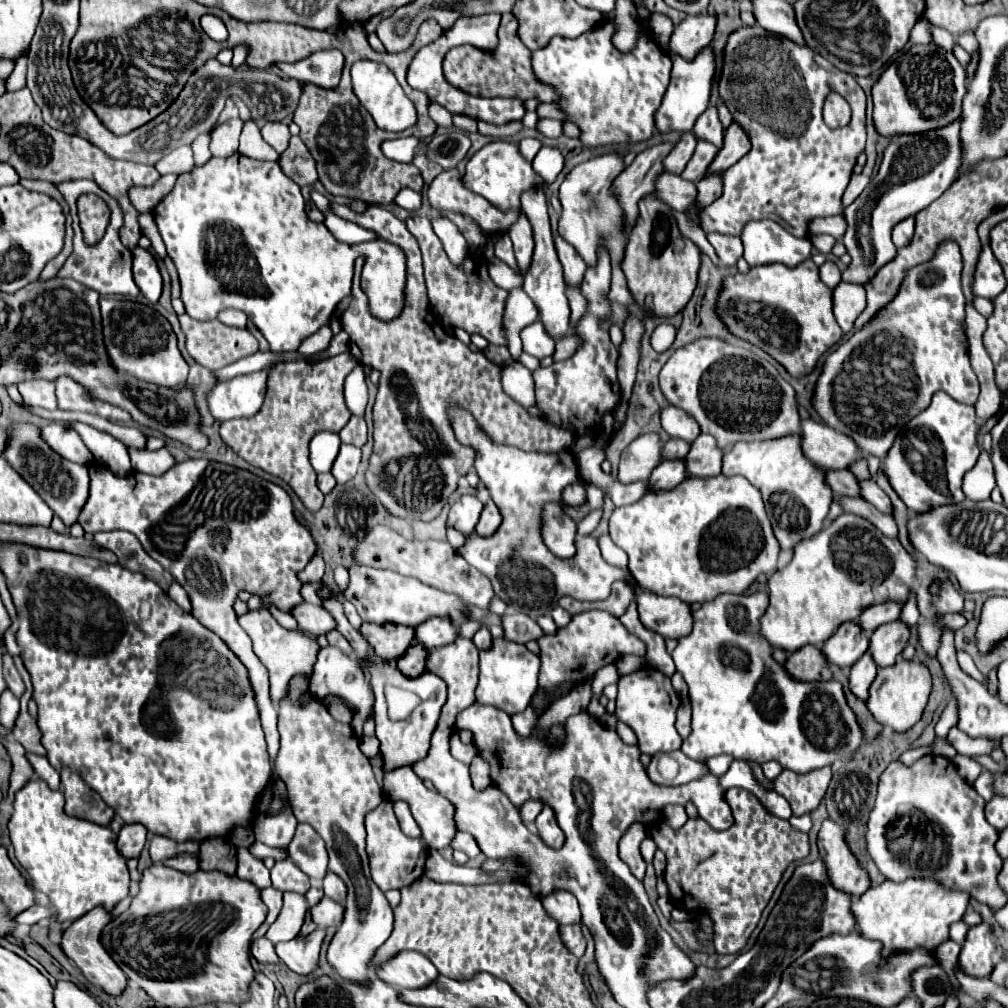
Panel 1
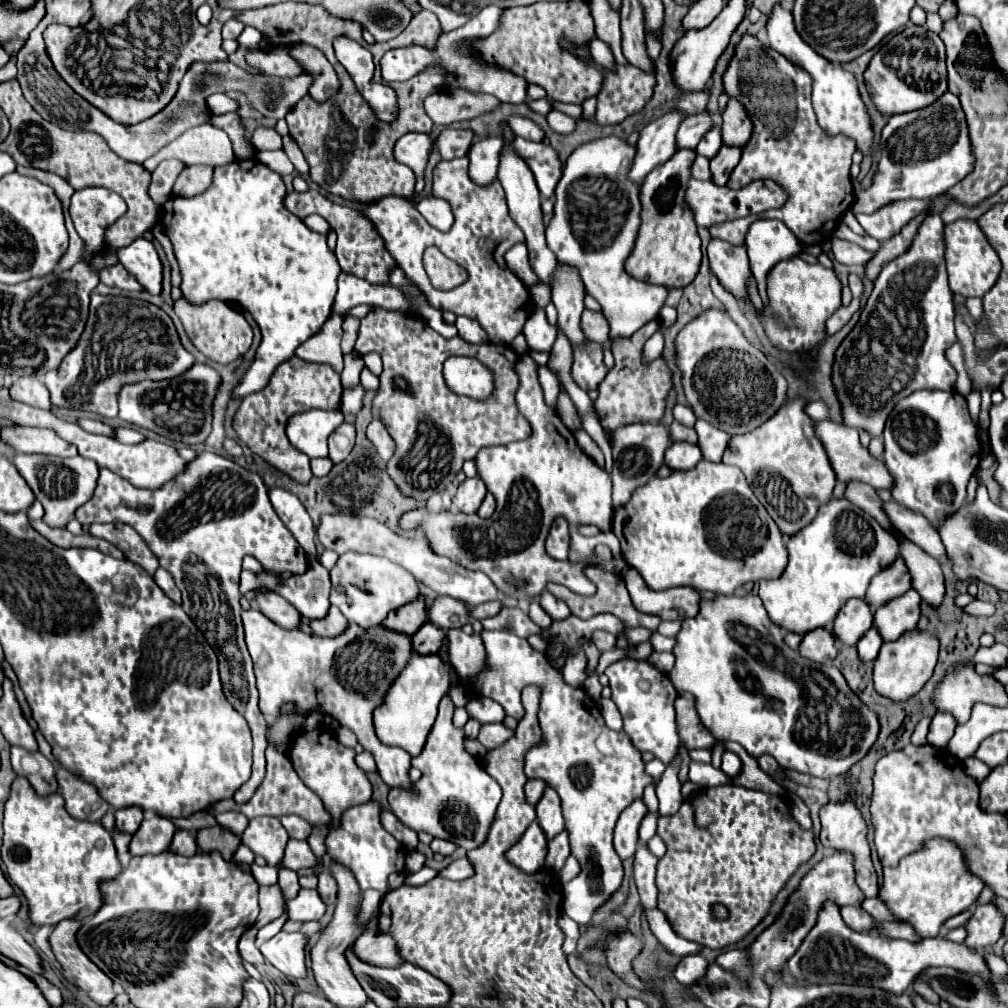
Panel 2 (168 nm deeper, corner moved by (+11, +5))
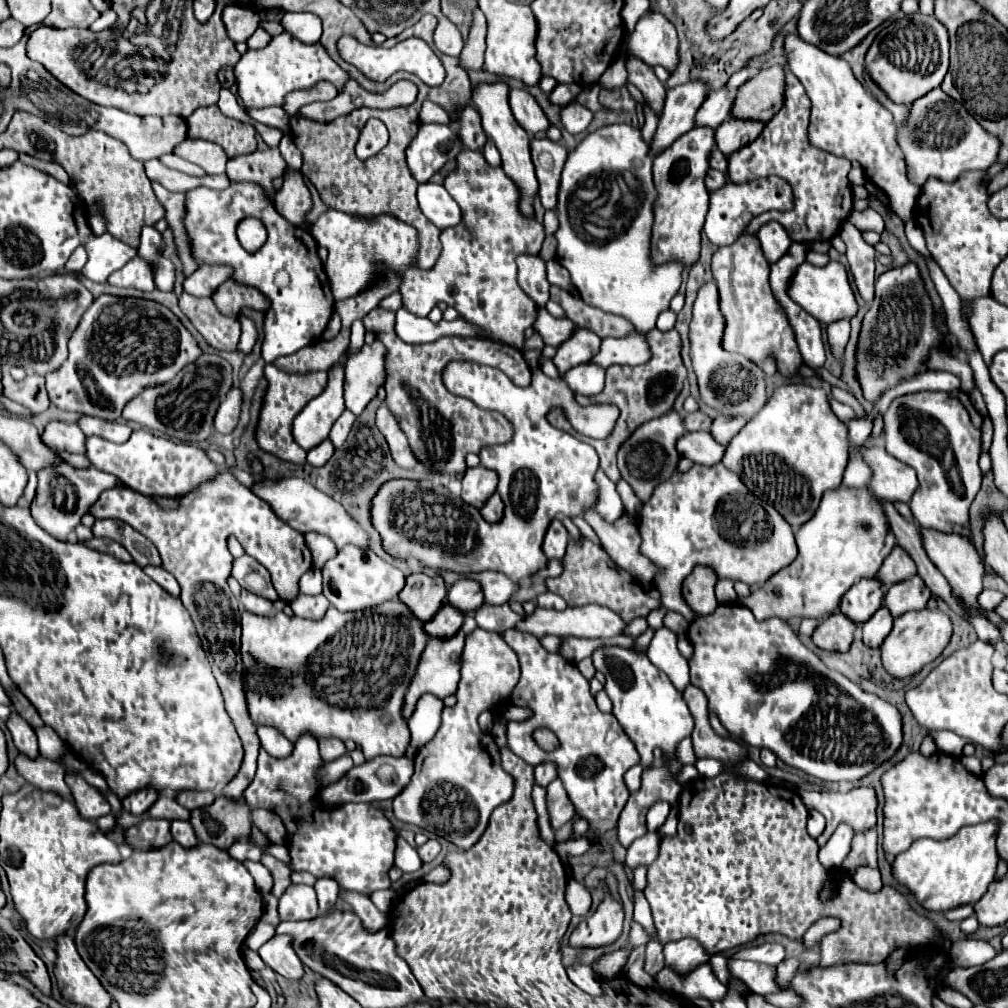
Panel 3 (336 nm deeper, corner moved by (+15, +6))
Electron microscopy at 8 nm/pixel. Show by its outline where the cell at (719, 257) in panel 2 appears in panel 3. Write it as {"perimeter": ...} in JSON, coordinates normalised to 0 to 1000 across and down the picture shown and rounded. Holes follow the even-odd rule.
{"perimeter":[[[735,234],[731,240],[715,244],[705,256],[705,270],[713,286],[715,310],[719,313],[719,347],[747,355],[751,361],[755,361],[763,349],[767,349],[771,367],[781,375],[793,375],[791,365],[797,361],[797,357],[791,347],[787,327],[783,327],[783,319],[779,319],[779,312],[765,292],[763,262],[751,244],[751,236]]]}

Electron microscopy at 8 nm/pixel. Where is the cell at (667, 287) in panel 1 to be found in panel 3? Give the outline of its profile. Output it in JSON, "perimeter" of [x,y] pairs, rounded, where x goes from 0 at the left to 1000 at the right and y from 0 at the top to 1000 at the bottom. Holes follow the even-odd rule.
{"perimeter":[[[688,127],[684,129],[684,133],[680,133],[680,137],[672,137],[672,141],[664,145],[664,149],[658,149],[648,159],[648,183],[652,188],[652,196],[648,200],[648,230],[646,230],[644,256],[650,264],[656,264],[660,260],[676,260],[678,266],[684,266],[693,258],[693,232],[695,232],[699,212],[703,206],[703,196],[701,196],[701,187],[697,183],[697,177],[699,177],[699,169],[703,167],[701,155],[707,145],[709,145],[707,129]]]}

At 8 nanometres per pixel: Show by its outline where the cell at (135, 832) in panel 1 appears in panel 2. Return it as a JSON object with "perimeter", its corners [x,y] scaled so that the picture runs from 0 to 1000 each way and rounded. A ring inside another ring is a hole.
{"perimeter":[[[140,801],[118,803],[118,805],[114,805],[114,814],[116,814],[114,816],[116,822],[120,822],[124,826],[134,826],[142,814],[142,805],[140,805]]]}

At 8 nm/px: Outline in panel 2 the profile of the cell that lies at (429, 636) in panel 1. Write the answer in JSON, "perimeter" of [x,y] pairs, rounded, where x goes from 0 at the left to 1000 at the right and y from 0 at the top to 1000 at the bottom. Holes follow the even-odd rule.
{"perimeter":[[[434,592],[426,602],[426,616],[441,626],[465,618],[465,604],[455,594]]]}

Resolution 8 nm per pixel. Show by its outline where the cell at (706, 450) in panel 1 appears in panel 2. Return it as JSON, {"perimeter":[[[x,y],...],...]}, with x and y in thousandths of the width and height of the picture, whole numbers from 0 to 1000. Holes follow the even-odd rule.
{"perimeter":[[[691,416],[689,426],[691,426],[691,432],[693,432],[693,443],[697,447],[697,453],[701,457],[709,457],[709,459],[715,457],[717,447],[721,443],[725,432],[707,424],[705,420],[699,420],[697,416]]]}

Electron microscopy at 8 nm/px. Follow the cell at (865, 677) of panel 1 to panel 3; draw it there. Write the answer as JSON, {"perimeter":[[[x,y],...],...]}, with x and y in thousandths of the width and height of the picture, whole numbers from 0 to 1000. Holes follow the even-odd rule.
{"perimeter":[[[872,603],[860,617],[856,617],[856,639],[862,643],[872,643],[886,621],[886,613],[878,603]]]}

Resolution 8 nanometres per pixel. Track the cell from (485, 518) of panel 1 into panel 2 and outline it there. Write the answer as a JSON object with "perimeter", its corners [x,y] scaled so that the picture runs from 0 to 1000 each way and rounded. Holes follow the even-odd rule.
{"perimeter":[[[483,489],[483,493],[479,495],[479,499],[477,499],[477,503],[475,503],[473,509],[475,509],[475,513],[483,515],[483,513],[489,511],[489,507],[491,507],[491,493],[487,489]]]}

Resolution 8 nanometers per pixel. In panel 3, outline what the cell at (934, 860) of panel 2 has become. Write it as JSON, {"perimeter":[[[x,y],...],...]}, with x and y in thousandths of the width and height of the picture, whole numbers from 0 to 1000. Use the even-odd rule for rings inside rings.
{"perimeter":[[[979,815],[957,819],[939,833],[908,833],[900,845],[888,849],[884,857],[886,871],[898,879],[922,905],[939,905],[955,897],[967,897],[985,875],[991,855],[987,843],[987,825],[989,815]]]}

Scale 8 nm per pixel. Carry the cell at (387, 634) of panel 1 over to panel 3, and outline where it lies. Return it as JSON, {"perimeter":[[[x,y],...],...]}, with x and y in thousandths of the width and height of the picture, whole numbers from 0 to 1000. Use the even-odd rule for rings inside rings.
{"perimeter":[[[412,567],[404,573],[396,593],[414,615],[426,617],[426,613],[430,613],[430,609],[438,603],[441,589],[443,583],[438,573],[426,573],[420,567]]]}

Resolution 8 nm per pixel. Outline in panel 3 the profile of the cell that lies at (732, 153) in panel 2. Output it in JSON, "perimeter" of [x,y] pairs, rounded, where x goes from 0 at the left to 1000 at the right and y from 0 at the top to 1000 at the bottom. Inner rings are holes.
{"perimeter":[[[723,117],[709,129],[709,143],[717,151],[717,155],[723,157],[727,151],[731,151],[733,147],[747,141],[747,137],[751,137],[751,133],[755,133],[755,125],[757,125],[757,121]]]}

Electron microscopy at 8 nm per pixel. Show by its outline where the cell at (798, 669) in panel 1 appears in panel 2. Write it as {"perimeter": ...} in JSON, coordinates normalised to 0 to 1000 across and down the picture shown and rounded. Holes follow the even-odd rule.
{"perimeter":[[[814,622],[814,624],[799,628],[799,632],[797,632],[795,640],[793,640],[793,648],[799,650],[805,656],[820,658],[820,654],[826,656],[830,652],[830,648],[832,648],[828,638],[830,638],[828,630]]]}

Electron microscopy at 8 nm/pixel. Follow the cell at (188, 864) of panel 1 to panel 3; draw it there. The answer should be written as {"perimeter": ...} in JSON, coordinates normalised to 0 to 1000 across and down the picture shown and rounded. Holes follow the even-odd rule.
{"perimeter":[[[170,815],[170,827],[172,827],[172,833],[178,835],[182,841],[189,841],[195,837],[195,829],[191,827],[191,821],[188,815]]]}

